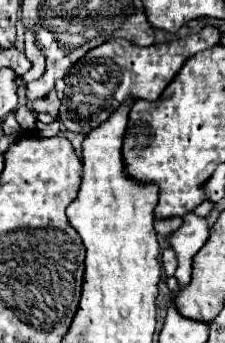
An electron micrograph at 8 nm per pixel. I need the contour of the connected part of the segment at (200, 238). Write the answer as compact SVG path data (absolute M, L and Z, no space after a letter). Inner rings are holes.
M189 212L183 218L183 226L169 236L169 244L177 252L177 260L179 260L179 266L175 272L179 286L189 284L193 256L203 248L207 238L209 238L209 224L205 218L197 216L195 212Z

